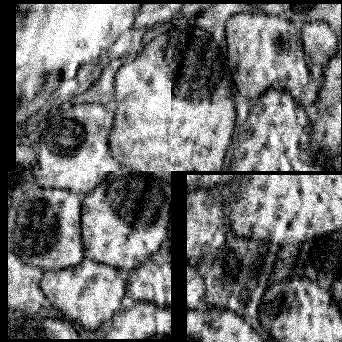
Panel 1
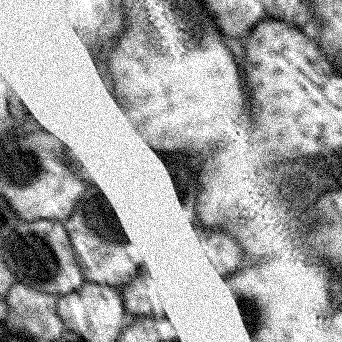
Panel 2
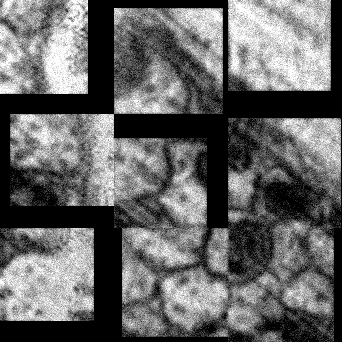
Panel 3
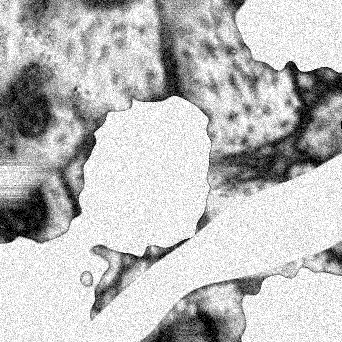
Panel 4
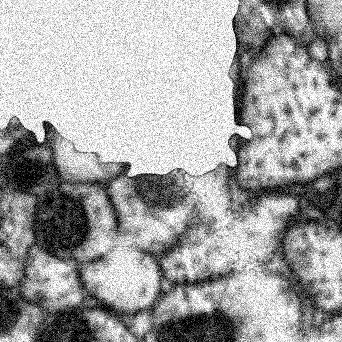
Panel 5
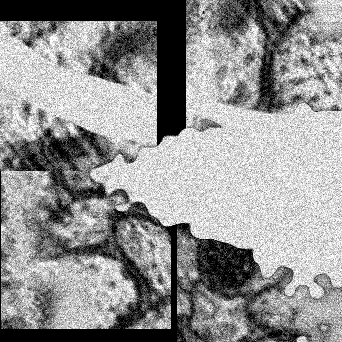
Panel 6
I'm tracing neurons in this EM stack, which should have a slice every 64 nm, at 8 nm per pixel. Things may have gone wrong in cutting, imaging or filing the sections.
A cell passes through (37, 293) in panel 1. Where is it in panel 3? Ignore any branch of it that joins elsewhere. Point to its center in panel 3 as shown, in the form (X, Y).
(251, 308)

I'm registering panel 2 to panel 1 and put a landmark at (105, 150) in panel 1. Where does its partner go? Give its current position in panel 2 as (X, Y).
(61, 169)

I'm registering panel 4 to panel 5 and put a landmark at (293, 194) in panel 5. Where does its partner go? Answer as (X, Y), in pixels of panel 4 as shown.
(242, 161)

